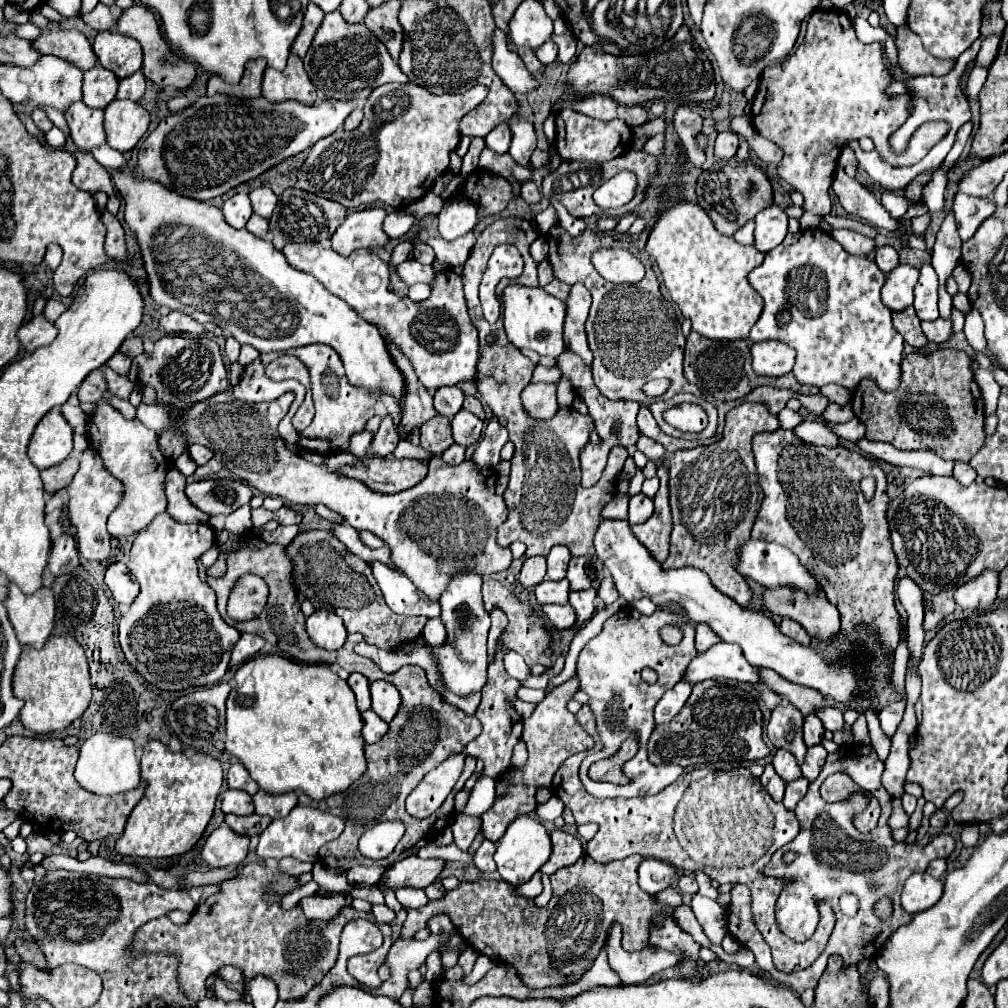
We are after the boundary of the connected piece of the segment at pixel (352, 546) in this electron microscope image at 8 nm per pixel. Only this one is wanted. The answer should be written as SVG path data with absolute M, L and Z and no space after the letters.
M334 523L334 525L332 525L332 533L334 533L336 537L340 537L340 541L342 541L354 555L362 557L366 563L378 559L378 561L384 561L386 565L394 567L394 565L390 563L390 553L388 553L386 547L380 547L380 549L368 549L368 547L364 547L364 545L360 543L358 531L352 529L348 523L344 523L344 525L336 525L336 523Z

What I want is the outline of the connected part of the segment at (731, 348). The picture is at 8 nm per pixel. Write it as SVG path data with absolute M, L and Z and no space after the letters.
M690 333L686 337L686 353L684 353L684 377L698 385L704 395L710 395L718 401L740 401L744 399L752 389L760 385L772 385L778 389L790 389L796 393L806 393L806 395L816 395L820 393L818 387L804 387L796 381L792 373L782 375L782 377L762 377L756 375L752 365L750 365L750 347L748 341L712 341L704 339L698 333Z

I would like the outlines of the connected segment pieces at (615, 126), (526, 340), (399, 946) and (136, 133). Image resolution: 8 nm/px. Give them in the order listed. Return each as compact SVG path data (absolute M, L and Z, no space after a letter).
M564 107L556 113L556 151L566 161L590 161L590 163L604 163L620 153L626 153L632 145L630 127L622 119L612 121L598 121L586 117L572 107Z
M510 283L502 291L502 303L504 303L504 329L512 345L516 345L518 349L532 349L538 355L548 355L554 359L564 351L562 341L562 327L566 317L564 301L556 299L554 295L548 295L542 287Z
M450 933L430 935L424 941L418 941L418 939L400 939L400 941L396 941L392 945L388 957L386 957L390 977L378 989L374 989L374 993L400 999L402 993L408 987L408 973L412 969L420 969L422 963L426 961L428 953L436 951L440 947L440 943L444 943L448 937L450 937Z
M114 99L104 109L104 129L108 145L116 151L130 151L146 133L150 113L136 101Z

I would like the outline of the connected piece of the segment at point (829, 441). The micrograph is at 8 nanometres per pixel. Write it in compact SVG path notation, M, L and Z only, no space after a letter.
M802 421L800 425L794 427L794 435L806 443L816 443L826 447L838 445L836 435L830 429L826 429L826 425L820 421Z

